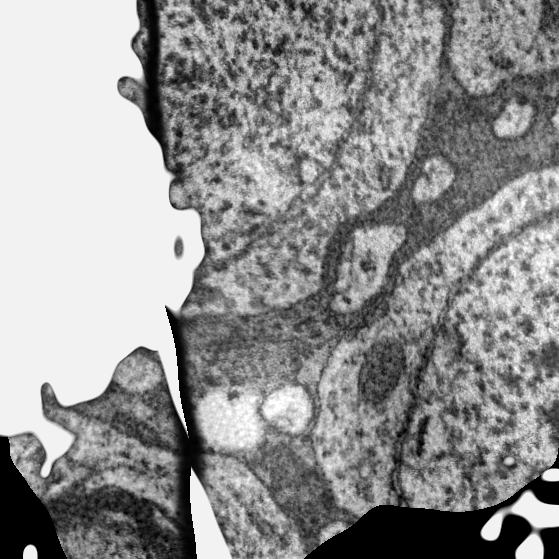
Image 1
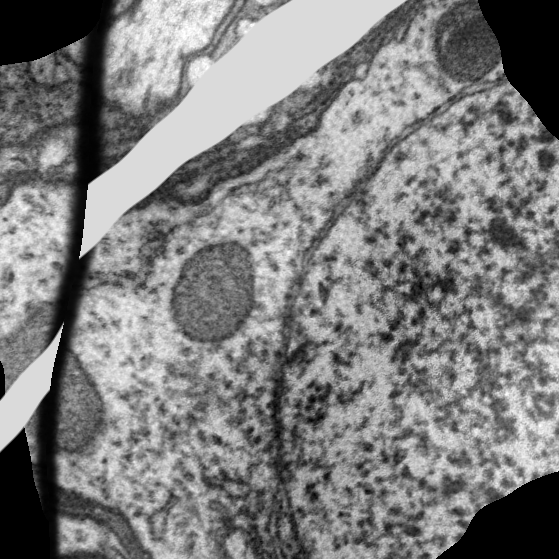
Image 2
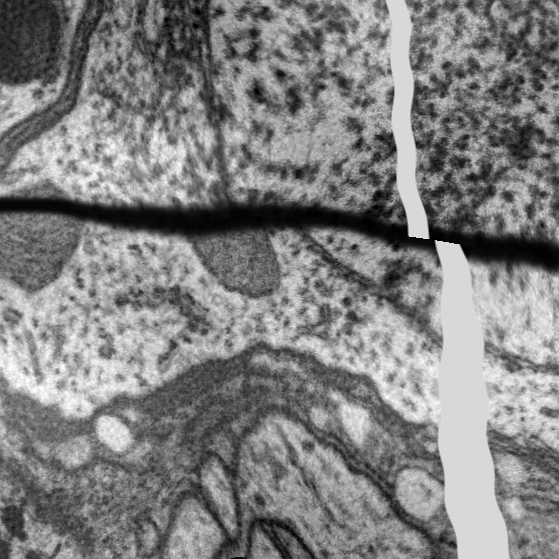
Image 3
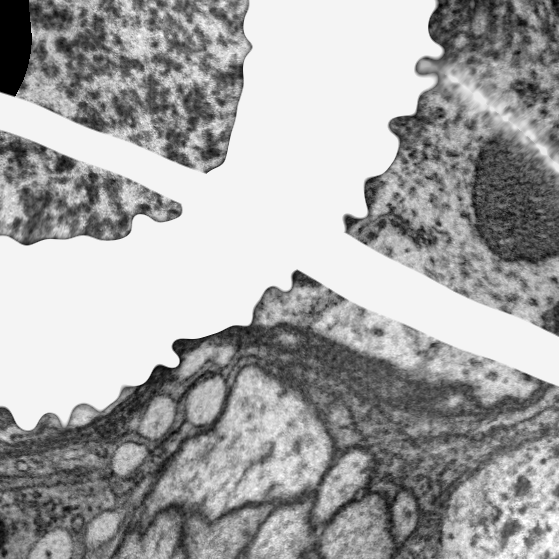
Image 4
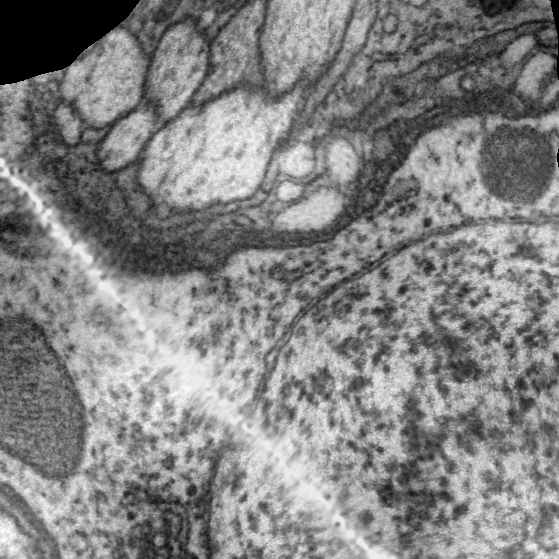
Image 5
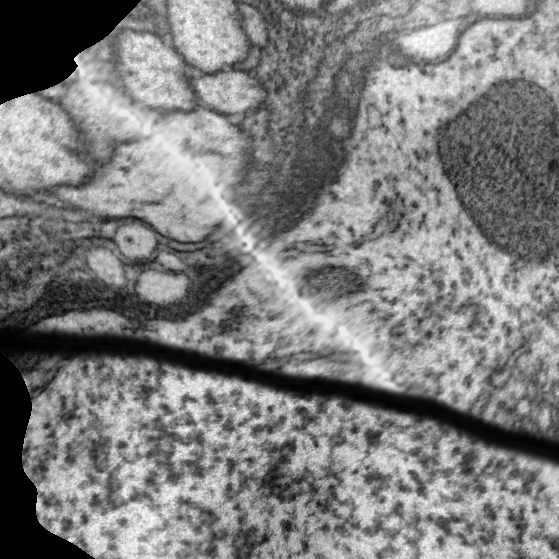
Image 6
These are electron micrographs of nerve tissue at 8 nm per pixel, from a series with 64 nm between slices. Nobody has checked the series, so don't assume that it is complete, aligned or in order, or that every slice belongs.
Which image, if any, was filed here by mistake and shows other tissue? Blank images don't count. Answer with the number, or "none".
1

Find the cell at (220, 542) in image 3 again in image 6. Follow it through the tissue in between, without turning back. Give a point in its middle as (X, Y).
(206, 29)

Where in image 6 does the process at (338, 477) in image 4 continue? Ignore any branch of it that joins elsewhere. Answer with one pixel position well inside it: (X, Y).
(231, 91)

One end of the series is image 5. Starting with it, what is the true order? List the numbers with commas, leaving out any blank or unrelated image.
5, 6, 4, 2, 3

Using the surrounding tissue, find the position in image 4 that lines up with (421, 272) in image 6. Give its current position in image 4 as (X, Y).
(409, 165)

